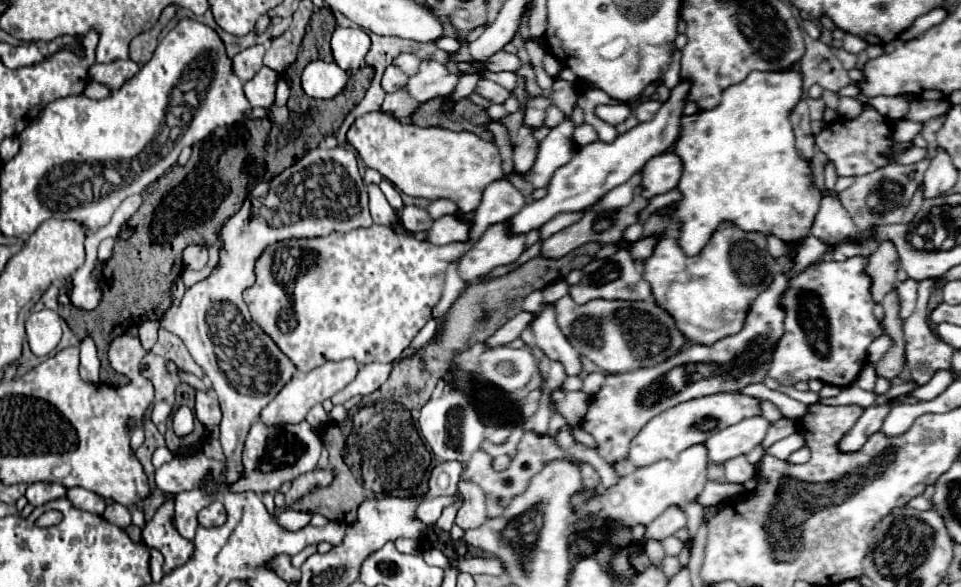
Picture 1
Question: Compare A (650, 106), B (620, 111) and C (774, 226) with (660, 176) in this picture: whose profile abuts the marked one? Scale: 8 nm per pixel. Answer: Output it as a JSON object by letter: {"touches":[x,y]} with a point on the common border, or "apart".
{"A":"apart","B":"apart","C":{"touches":[682,167]}}

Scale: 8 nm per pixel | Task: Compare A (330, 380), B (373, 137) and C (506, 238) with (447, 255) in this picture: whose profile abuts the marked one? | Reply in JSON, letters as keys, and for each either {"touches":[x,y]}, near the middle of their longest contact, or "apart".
{"A":{"touches":[331,360]},"B":{"touches":[484,190]},"C":{"touches":[481,235]}}

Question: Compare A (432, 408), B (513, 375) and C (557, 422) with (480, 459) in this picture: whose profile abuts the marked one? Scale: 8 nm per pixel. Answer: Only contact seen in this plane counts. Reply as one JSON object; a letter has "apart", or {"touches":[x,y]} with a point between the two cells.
{"A":{"touches":[470,458]},"B":"apart","C":{"touches":[550,437]}}

